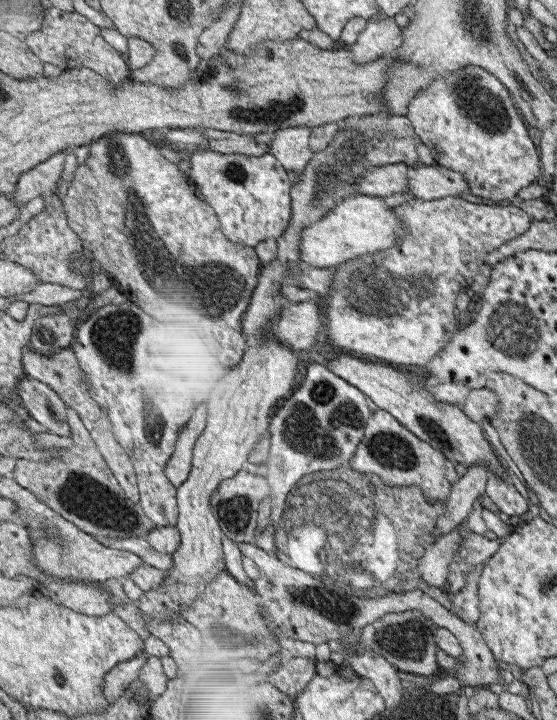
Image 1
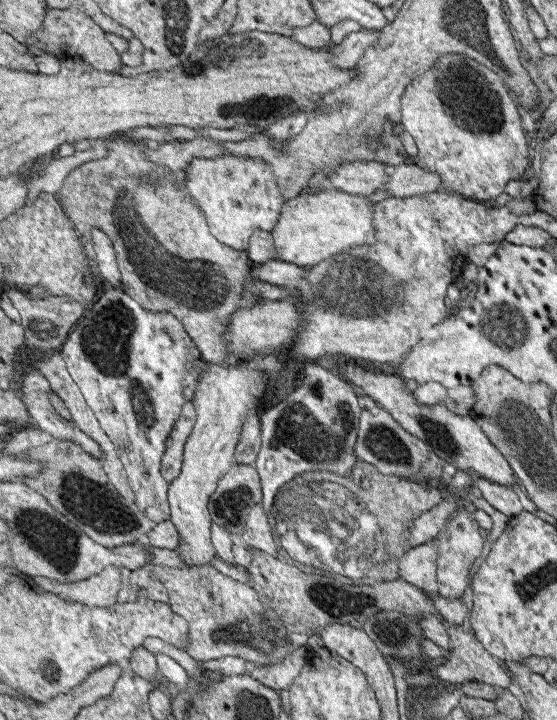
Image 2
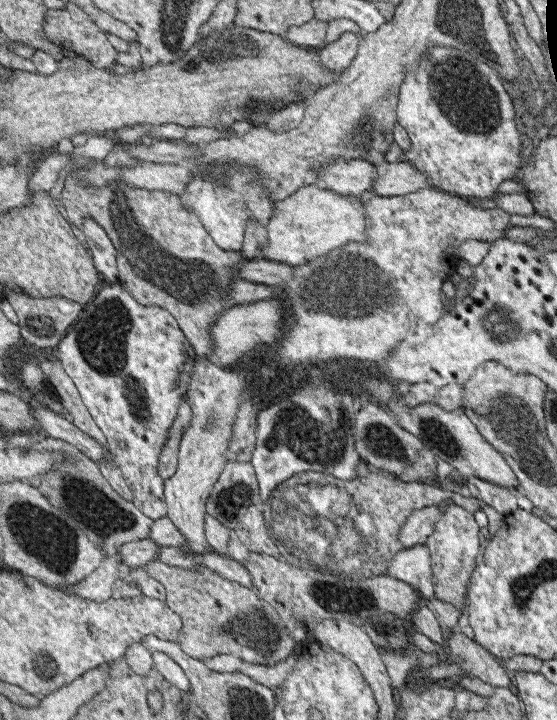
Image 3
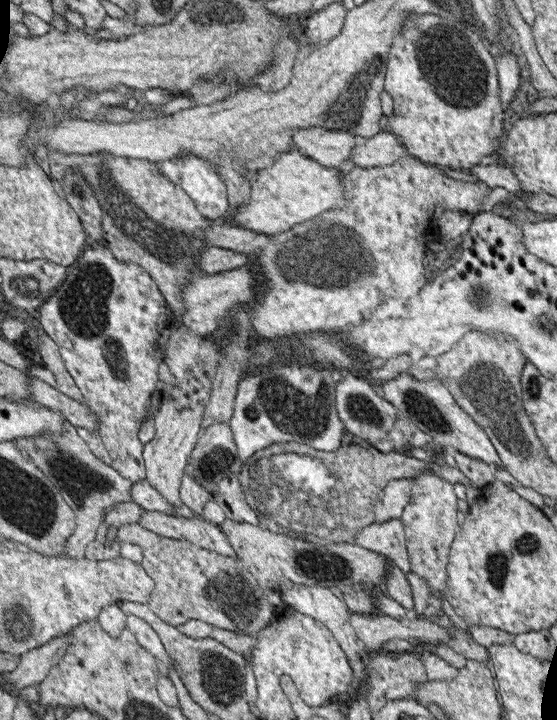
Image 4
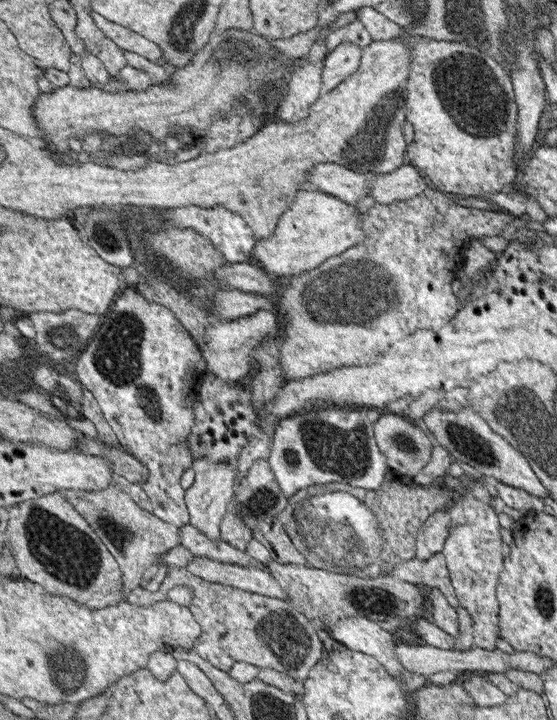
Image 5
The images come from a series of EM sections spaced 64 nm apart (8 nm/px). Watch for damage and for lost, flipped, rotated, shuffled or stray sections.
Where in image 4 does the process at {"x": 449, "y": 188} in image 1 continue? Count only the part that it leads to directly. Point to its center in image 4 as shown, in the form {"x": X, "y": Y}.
{"x": 384, "y": 149}

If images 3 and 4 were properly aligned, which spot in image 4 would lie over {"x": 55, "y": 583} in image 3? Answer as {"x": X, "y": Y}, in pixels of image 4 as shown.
{"x": 35, "y": 546}

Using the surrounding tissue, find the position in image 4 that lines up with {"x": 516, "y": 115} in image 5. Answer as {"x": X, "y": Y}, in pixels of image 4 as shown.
{"x": 491, "y": 86}

